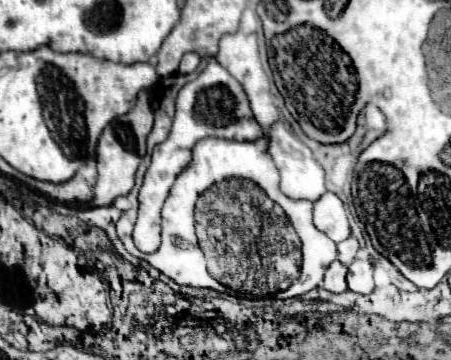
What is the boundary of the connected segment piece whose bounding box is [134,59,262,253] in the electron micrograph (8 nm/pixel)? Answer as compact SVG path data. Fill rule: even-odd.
M214 59L208 67L190 83L186 83L176 99L176 117L172 123L170 137L156 145L152 153L152 163L144 175L144 183L138 193L138 219L134 225L134 245L142 253L154 253L160 247L160 209L174 185L174 179L186 169L192 159L192 147L204 137L222 139L256 139L262 135L260 125L254 121L248 97L244 95L240 83Z

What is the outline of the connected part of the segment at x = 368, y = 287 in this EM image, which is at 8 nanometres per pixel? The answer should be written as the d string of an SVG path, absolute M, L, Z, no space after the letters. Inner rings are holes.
M356 259L348 265L348 289L358 293L374 291L374 265L370 259Z

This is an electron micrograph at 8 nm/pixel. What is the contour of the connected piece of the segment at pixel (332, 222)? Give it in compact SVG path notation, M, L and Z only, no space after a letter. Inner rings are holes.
M324 193L316 203L314 203L314 225L322 231L322 233L326 233L332 241L336 241L336 246L337 246L337 251L338 251L338 243L340 241L344 241L344 239L348 239L348 237L356 237L358 239L358 245L360 245L360 249L358 249L358 253L356 253L356 257L359 255L360 250L361 250L361 245L365 244L363 243L365 241L363 237L363 233L365 232L364 230L364 224L359 221L358 216L356 216L356 210L355 211L349 211L349 210L355 210L355 207L353 209L353 204L351 206L345 205L344 202L342 202L342 199L338 197L338 195L334 195L334 193Z

